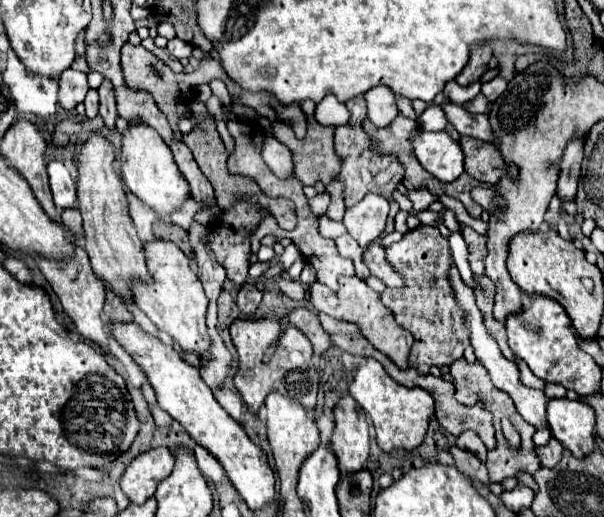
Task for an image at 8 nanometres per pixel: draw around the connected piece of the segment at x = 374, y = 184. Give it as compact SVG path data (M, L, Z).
M359 96L359 98L349 100L347 108L351 112L351 120L345 126L339 126L335 130L335 150L343 158L343 166L341 166L341 172L339 172L337 180L341 180L345 184L345 206L347 208L355 206L369 192L377 192L377 194L385 196L391 204L391 212L389 212L387 228L385 228L385 234L389 234L389 232L393 232L393 222L395 222L395 216L399 212L399 204L393 198L393 190L397 188L397 184L401 184L405 174L403 174L403 168L401 168L401 162L397 160L397 156L379 154L377 150L371 150L371 146L373 146L371 136L363 130L363 122L359 120L359 118L365 118L363 98Z

